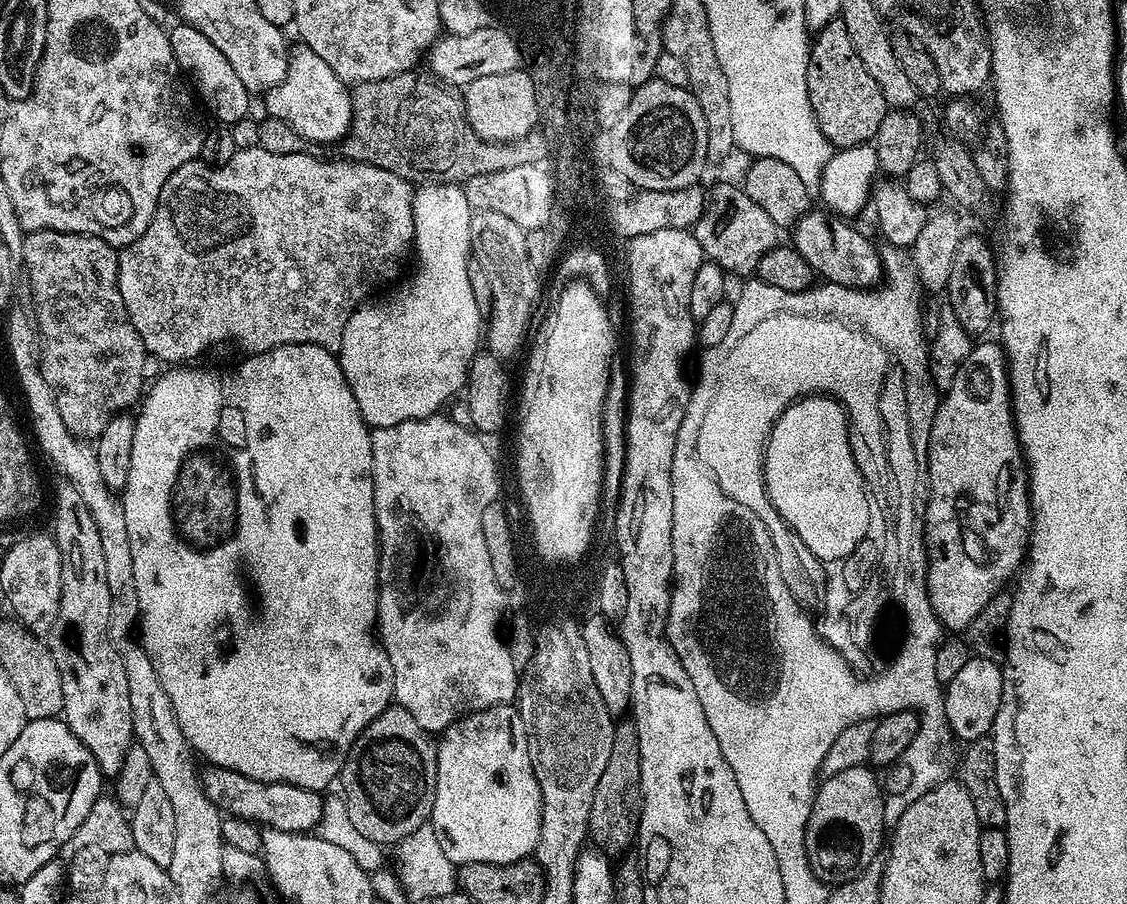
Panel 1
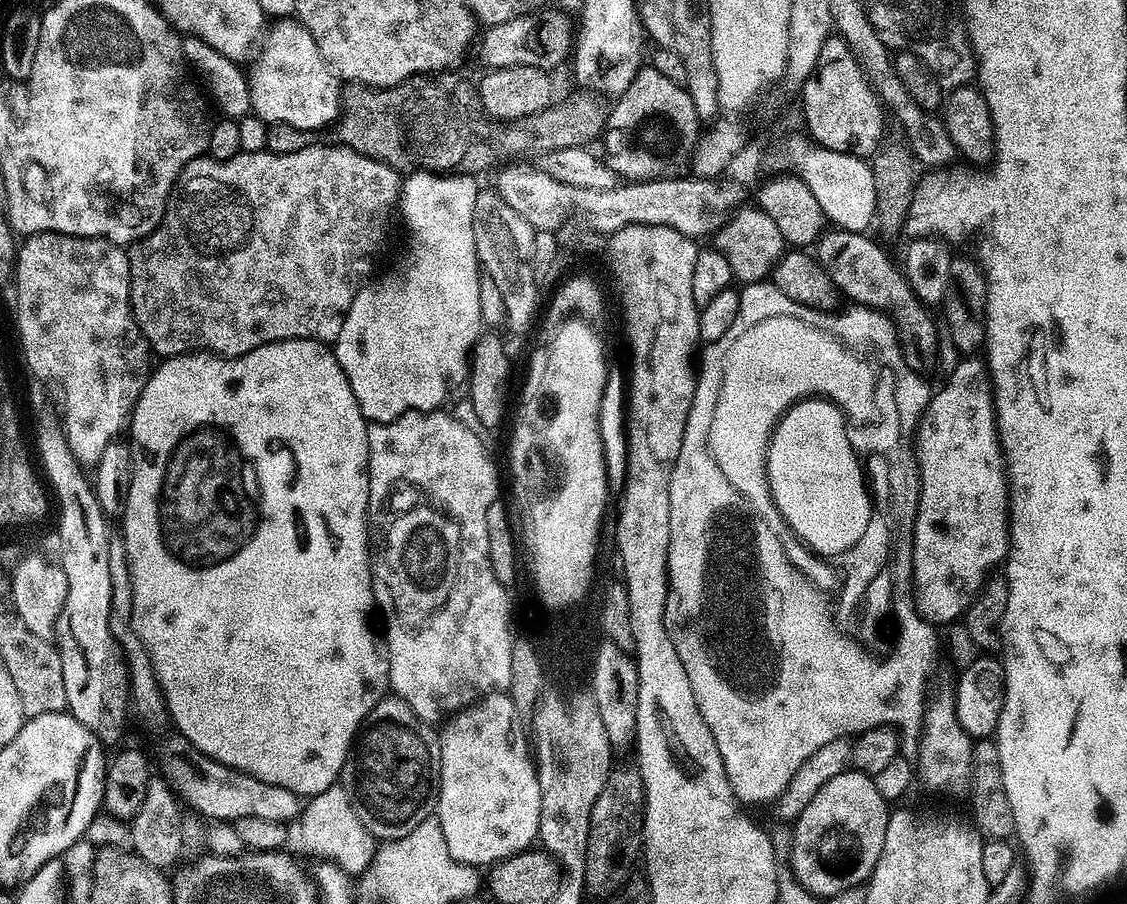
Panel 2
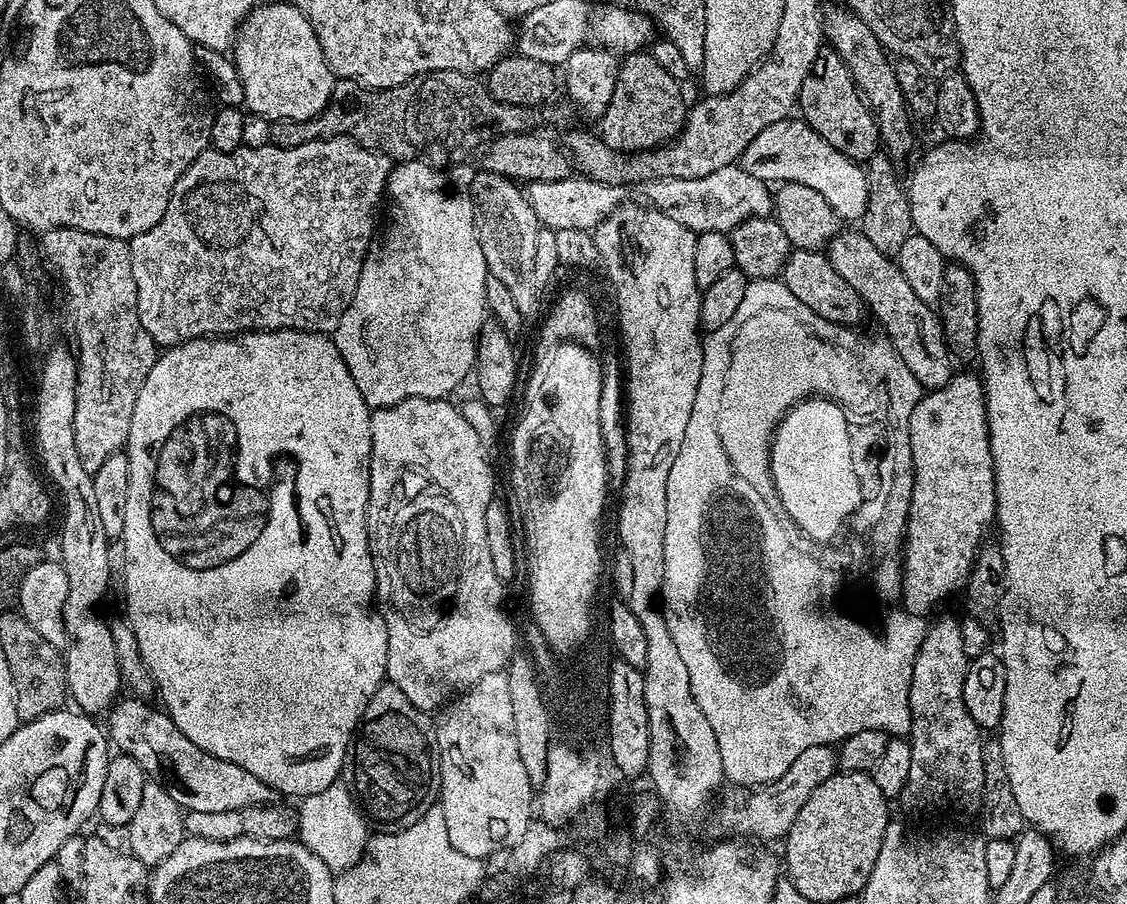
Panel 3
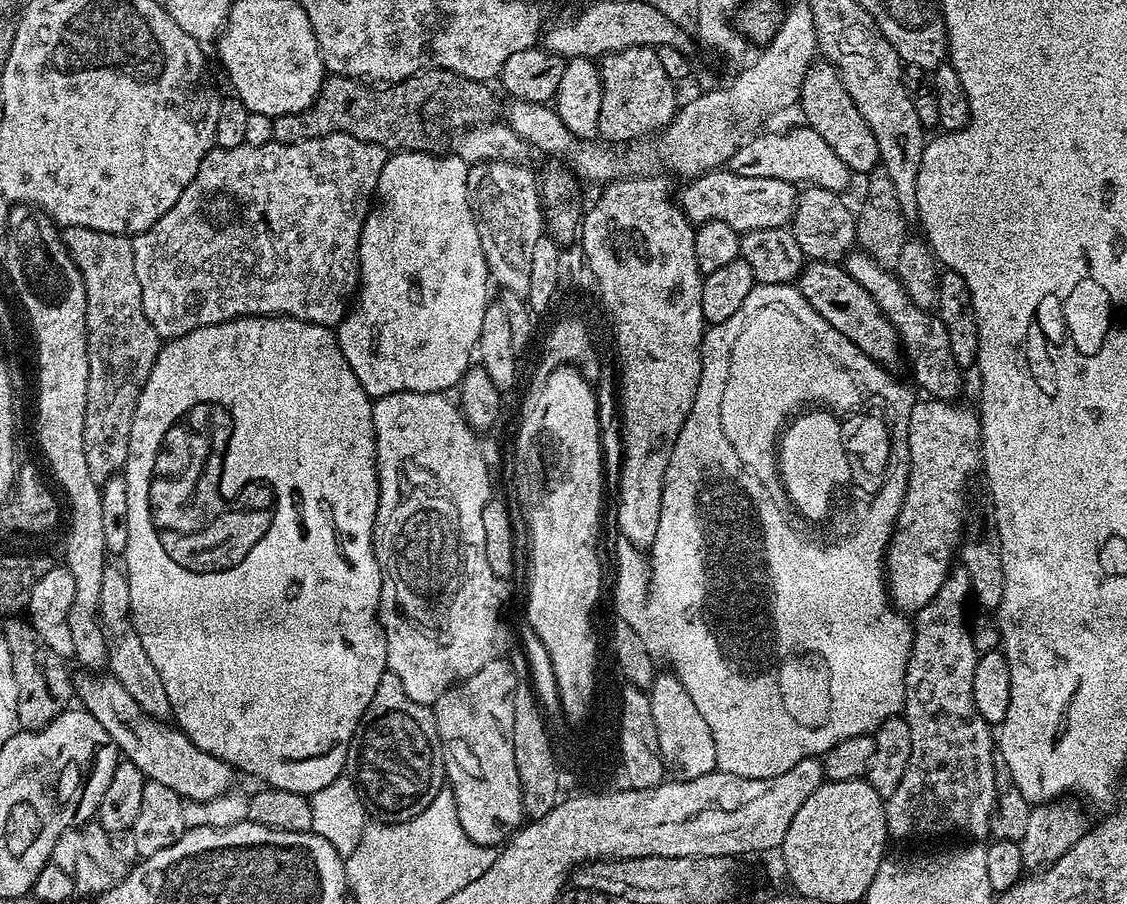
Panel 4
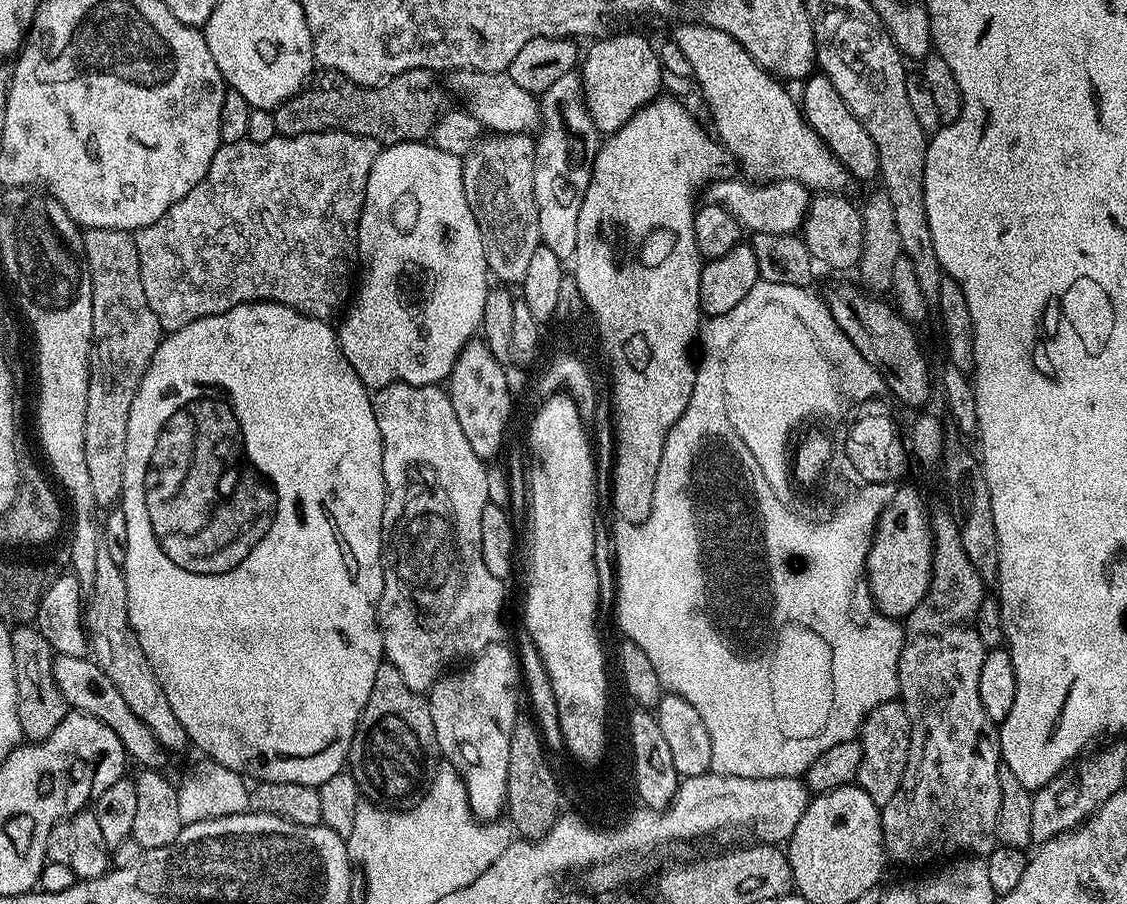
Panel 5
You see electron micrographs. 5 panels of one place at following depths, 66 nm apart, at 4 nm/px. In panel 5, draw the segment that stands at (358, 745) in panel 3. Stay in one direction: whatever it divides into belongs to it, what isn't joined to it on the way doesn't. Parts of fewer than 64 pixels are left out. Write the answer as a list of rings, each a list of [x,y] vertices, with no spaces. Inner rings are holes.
[[[387,662],[380,664],[378,674],[374,674],[374,690],[370,690],[370,698],[366,698],[366,706],[362,710],[360,721],[356,723],[356,733],[346,761],[353,779],[356,780],[359,795],[379,804],[381,808],[411,808],[432,785],[440,759],[440,747],[434,734],[434,722],[430,718],[427,699],[406,686],[402,674],[398,674],[398,666]]]

